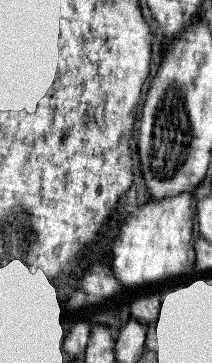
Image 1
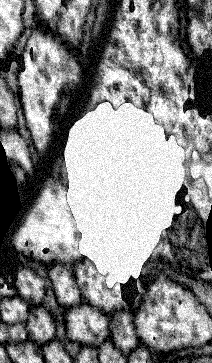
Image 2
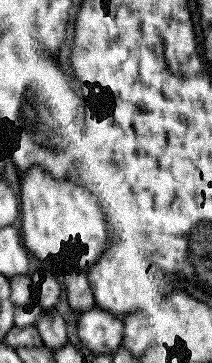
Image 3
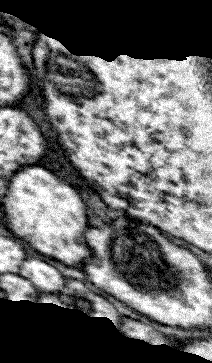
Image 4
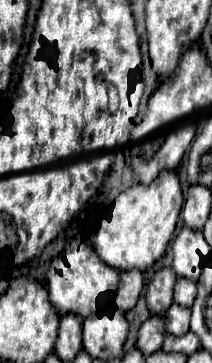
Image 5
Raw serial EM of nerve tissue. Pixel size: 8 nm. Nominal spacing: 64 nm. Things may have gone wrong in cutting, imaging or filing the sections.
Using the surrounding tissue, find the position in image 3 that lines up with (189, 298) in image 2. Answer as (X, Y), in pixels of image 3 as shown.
(202, 308)

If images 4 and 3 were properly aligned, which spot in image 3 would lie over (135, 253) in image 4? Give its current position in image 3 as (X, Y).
(53, 130)

